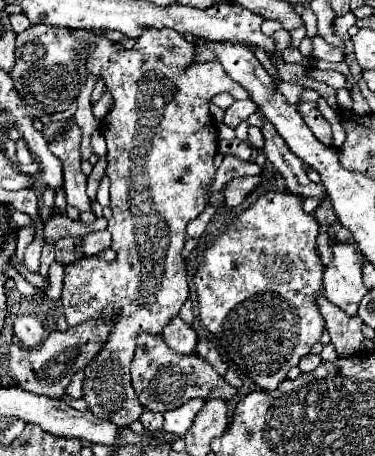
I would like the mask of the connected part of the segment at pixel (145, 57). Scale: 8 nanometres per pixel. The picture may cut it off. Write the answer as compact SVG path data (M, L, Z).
M143 29L143 33L135 39L135 45L133 49L123 49L123 47L117 47L117 43L113 43L111 39L105 39L105 37L99 37L97 39L97 47L93 51L93 59L87 61L87 71L91 75L95 75L97 79L103 79L103 83L107 85L107 91L113 95L113 107L111 111L101 119L101 127L99 131L103 133L103 137L107 139L107 179L111 183L111 209L113 209L113 217L109 219L109 225L107 225L107 231L111 233L113 241L111 241L111 249L117 253L117 259L107 263L95 256L83 257L71 265L65 267L65 279L63 279L63 295L61 295L61 303L63 303L63 309L65 309L65 318L69 327L75 327L83 321L91 321L91 319L99 319L103 315L103 311L109 307L109 305L117 305L119 313L115 317L115 325L111 327L111 333L109 333L109 339L105 341L105 345L101 347L99 355L95 355L95 359L85 367L85 381L83 381L83 399L87 401L89 405L89 411L95 415L95 417L103 417L103 419L111 419L113 423L125 427L129 425L131 421L139 419L143 407L131 387L131 373L129 373L129 367L131 367L131 361L135 357L135 349L137 349L137 337L141 333L149 333L149 335L161 335L165 325L175 317L179 315L179 309L181 305L187 301L189 297L189 283L187 283L187 271L185 271L185 265L183 265L183 257L181 257L181 249L183 249L183 239L185 239L185 225L195 219L207 205L207 187L209 183L213 181L215 177L215 165L213 165L213 159L215 159L215 153L217 153L217 125L209 113L209 99L215 97L217 93L221 91L227 91L229 95L233 95L233 99L249 99L249 91L245 87L239 87L239 83L235 83L221 67L221 63L217 61L207 61L207 63L197 63L195 61L195 47L193 43L189 43L183 35L179 35L177 31L171 31L171 29Z

